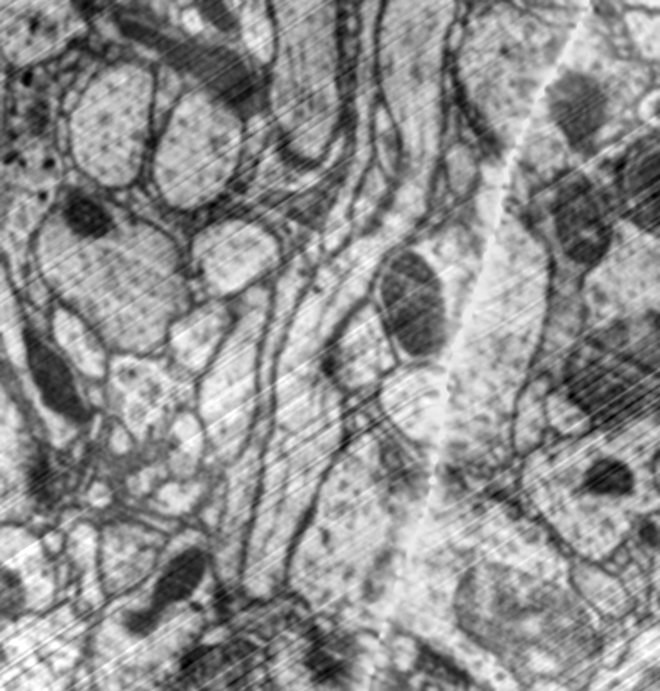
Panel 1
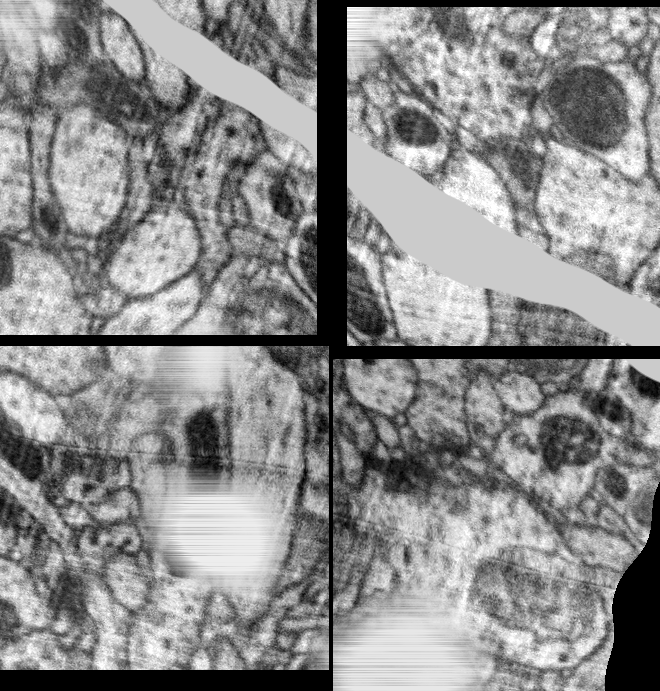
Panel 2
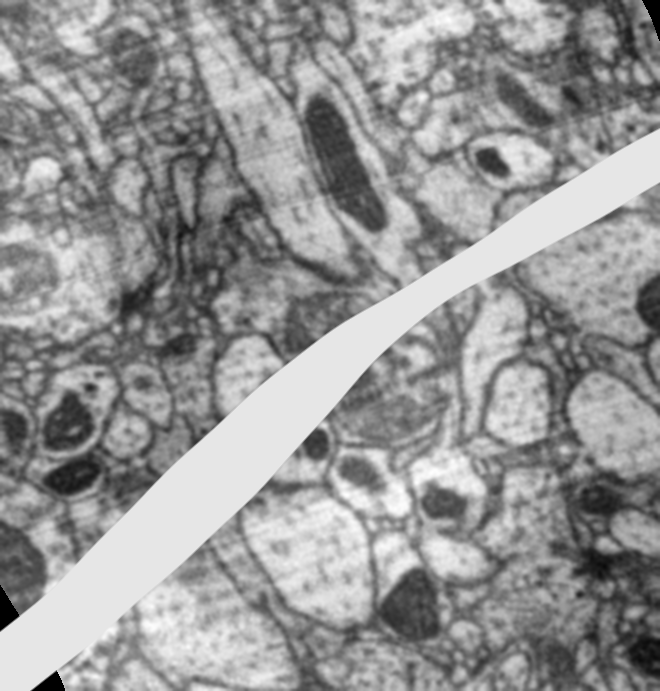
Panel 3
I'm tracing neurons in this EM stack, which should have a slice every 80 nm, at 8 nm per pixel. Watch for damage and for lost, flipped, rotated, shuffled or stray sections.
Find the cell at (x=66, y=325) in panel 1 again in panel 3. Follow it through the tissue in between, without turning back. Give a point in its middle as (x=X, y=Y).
(x=515, y=160)

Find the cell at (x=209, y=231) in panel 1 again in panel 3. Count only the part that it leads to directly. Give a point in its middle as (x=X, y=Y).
(x=518, y=414)

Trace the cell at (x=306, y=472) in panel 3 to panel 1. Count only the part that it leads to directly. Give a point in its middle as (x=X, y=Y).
(x=418, y=399)

